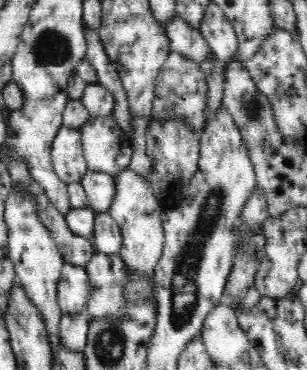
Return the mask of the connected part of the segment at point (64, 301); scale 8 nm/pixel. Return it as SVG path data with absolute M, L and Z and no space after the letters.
M65 262L57 287L59 308L63 314L81 314L89 300L89 280L85 267Z

